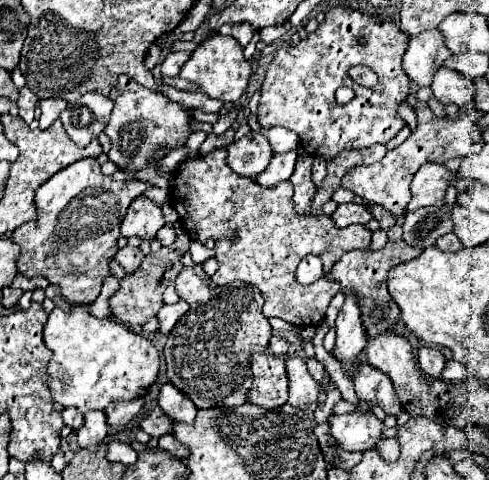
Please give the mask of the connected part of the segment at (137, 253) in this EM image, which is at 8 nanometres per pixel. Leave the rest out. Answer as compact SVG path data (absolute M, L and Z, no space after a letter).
M127 245L127 247L123 247L123 249L117 251L115 259L117 259L119 265L125 269L125 273L133 273L133 271L139 267L141 259L143 259L143 251L141 251L139 247L129 247L129 245Z

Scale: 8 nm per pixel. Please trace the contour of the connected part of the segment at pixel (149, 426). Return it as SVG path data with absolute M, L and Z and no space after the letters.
M155 407L141 423L139 423L139 427L145 431L145 433L149 433L151 437L161 437L161 435L165 435L165 433L171 433L171 419L159 409L159 407Z

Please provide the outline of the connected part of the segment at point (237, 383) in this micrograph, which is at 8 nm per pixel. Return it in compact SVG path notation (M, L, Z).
M195 263L191 267L183 267L181 273L175 279L177 293L181 299L189 303L189 311L179 319L179 325L171 329L167 335L167 343L163 347L165 365L167 365L167 377L169 381L183 391L197 409L207 407L233 407L245 403L245 393L251 387L251 371L249 371L249 355L253 351L265 351L271 337L271 325L267 317L261 313L263 297L259 289L253 285L243 285L243 289L213 289L213 283L209 275L203 271L203 263Z

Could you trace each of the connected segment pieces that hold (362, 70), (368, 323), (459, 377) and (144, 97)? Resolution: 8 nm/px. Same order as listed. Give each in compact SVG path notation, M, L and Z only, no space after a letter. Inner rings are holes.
M357 65L357 67L351 67L349 69L349 75L355 83L363 85L363 87L375 87L377 85L377 75L369 69L369 67L363 67L363 65Z
M387 241L387 245L383 249L377 249L377 251L373 251L371 247L355 249L355 251L345 253L339 259L339 263L335 263L335 269L329 273L329 277L341 283L343 293L351 293L359 301L361 321L363 321L369 337L395 329L395 323L399 321L399 307L395 305L395 301L391 299L389 291L387 291L387 271L393 265L411 261L419 255L421 255L419 247L411 247L405 241Z
M447 361L445 369L443 369L443 379L451 381L451 383L459 383L469 375L469 369L457 361Z
M121 75L117 79L113 89L109 91L109 99L115 103L111 119L105 127L105 133L111 139L109 159L117 163L119 169L123 171L133 173L137 169L143 169L157 147L161 145L165 145L167 149L181 147L187 135L191 133L187 127L191 117L179 103L171 103L161 91L145 89L127 75Z

